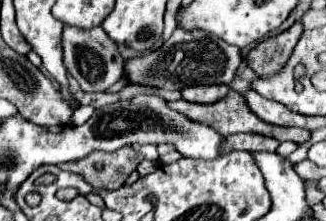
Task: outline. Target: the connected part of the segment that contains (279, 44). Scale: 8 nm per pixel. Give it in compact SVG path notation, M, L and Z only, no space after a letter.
M297 20L285 32L259 42L247 54L247 66L259 78L267 78L267 76L273 76L273 74L281 72L283 66L287 64L287 60L289 60L289 56L291 56L291 52L295 48L295 44L299 42L301 34L303 34L303 24L301 24L301 20Z

